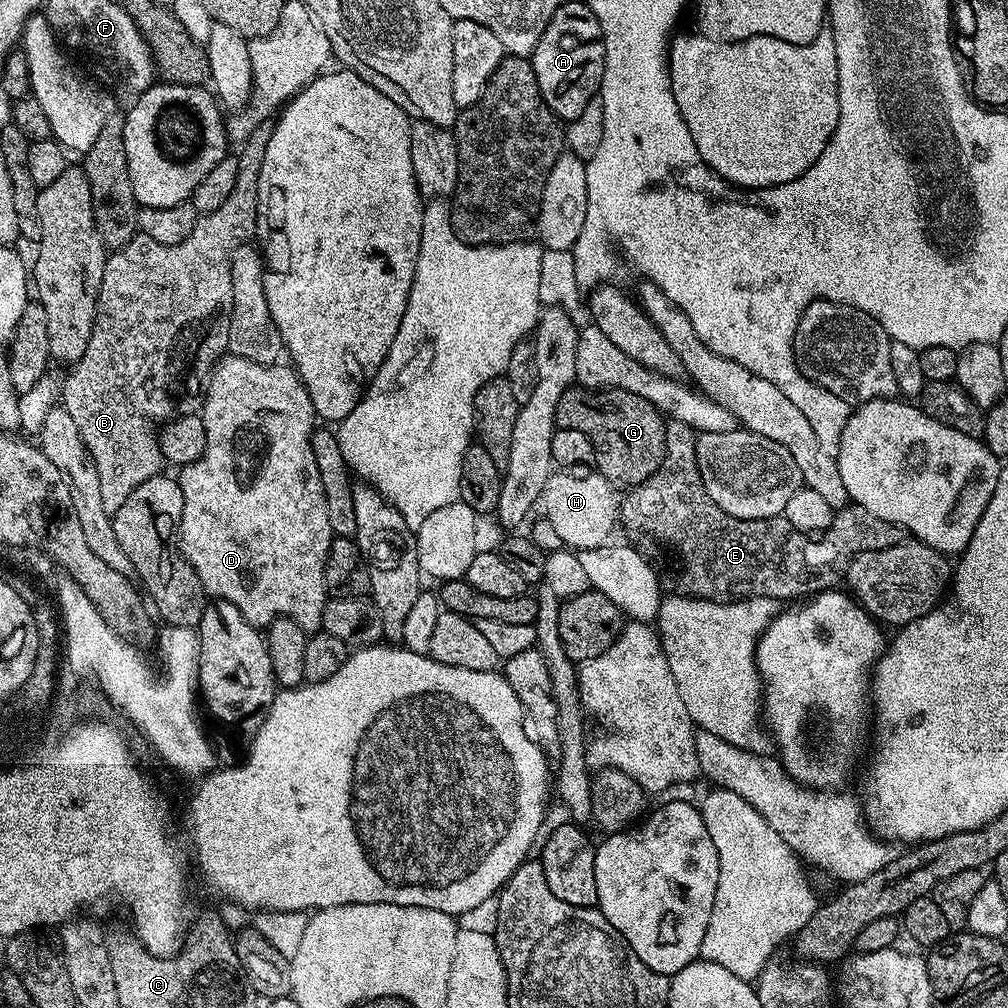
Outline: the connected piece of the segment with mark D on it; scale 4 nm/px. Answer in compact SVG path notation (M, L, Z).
M225 354L213 368L212 375L208 377L202 403L202 415L206 426L206 450L202 450L202 454L193 464L183 465L181 472L184 473L179 473L178 476L184 499L178 539L180 552L186 558L186 562L194 566L194 574L198 574L209 597L238 606L238 610L242 610L242 618L246 618L246 622L250 622L255 628L267 629L270 622L285 616L298 622L298 626L302 626L305 632L311 634L321 627L324 603L330 599L326 590L324 571L334 533L330 526L330 517L326 515L326 494L322 490L322 478L318 474L318 462L314 462L312 449L312 433L318 424L318 413L314 410L310 394L304 389L299 375L291 367L283 368L282 365L280 362L259 364L250 362L250 358Z

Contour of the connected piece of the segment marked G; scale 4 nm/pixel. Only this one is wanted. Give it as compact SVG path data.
M573 386L558 398L556 427L579 430L594 446L595 471L610 481L613 488L627 490L646 482L662 466L666 454L665 417L646 398L617 388L593 390Z

